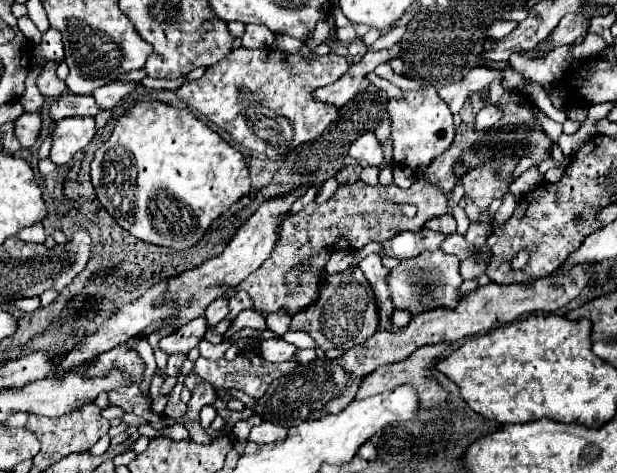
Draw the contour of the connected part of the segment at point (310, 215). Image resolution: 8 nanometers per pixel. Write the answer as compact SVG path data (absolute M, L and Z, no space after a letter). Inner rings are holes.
M361 180L355 184L341 184L335 194L323 204L307 204L297 214L291 214L283 220L279 230L279 242L269 260L263 262L247 280L241 282L239 290L247 290L253 300L253 310L267 316L273 312L289 312L295 316L299 310L311 306L317 296L325 276L325 264L335 250L361 250L369 242L383 242L393 238L399 232L419 232L423 224L431 218L437 218L447 212L447 196L427 180L415 180L415 184L407 190L397 188L395 184L389 186L369 186ZM403 204L415 204L417 214L415 218L407 218L401 212ZM311 260L309 268L299 276L299 286L295 290L287 288L287 272L295 266Z

